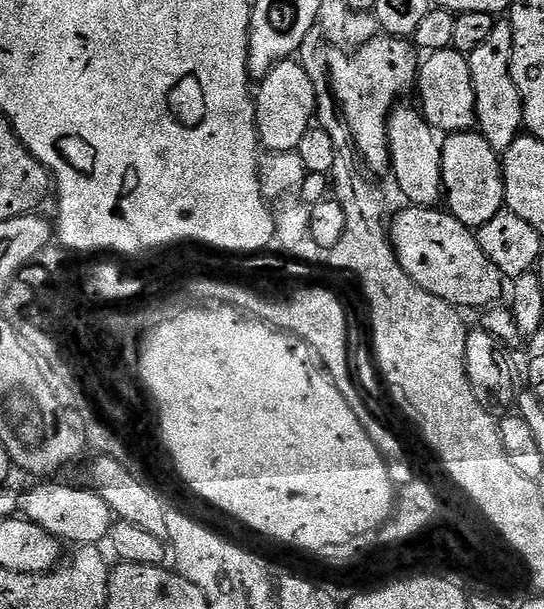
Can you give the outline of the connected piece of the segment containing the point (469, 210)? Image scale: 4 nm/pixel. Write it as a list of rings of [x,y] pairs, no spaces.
[[[478,130],[456,131],[444,138],[443,189],[446,210],[466,227],[478,229],[504,210],[505,171],[501,166],[501,155]]]

